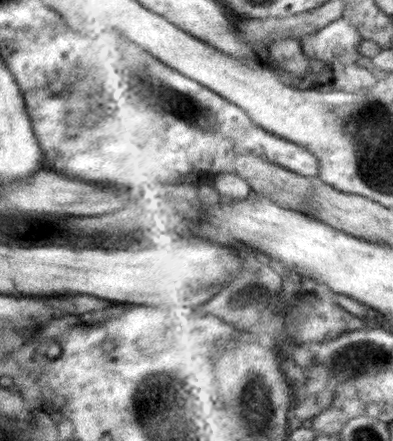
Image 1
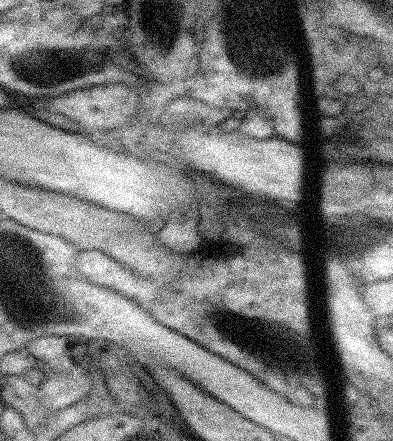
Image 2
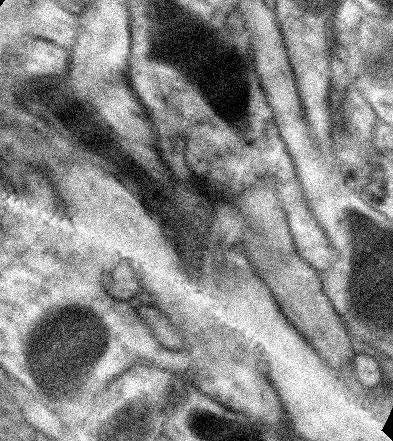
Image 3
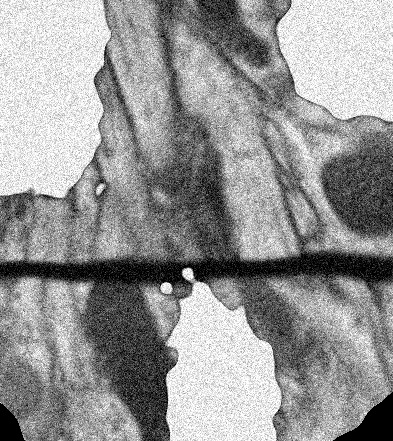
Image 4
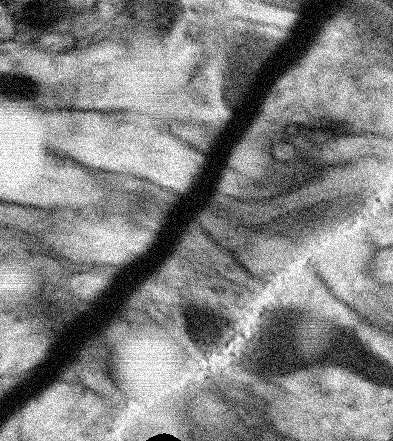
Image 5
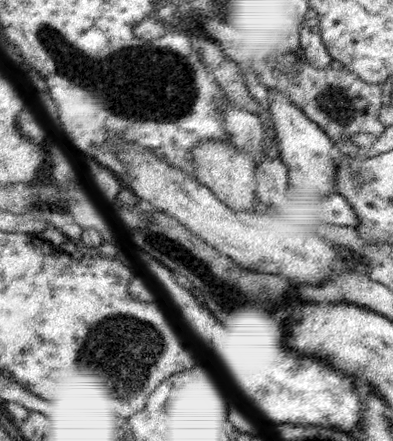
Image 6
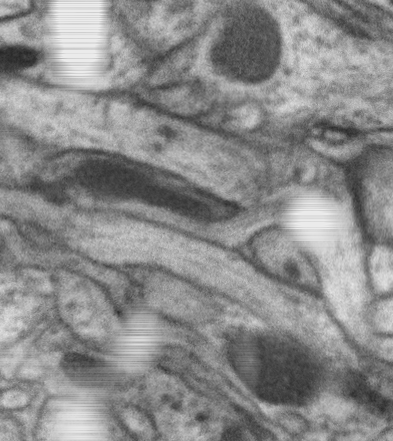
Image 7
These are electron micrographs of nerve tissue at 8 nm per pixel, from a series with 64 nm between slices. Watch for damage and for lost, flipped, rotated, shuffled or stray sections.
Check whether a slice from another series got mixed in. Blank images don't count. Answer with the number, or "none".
none

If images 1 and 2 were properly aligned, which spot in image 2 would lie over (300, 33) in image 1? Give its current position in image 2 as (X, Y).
(107, 397)

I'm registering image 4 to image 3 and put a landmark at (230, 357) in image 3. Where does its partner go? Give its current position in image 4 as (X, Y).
(209, 102)

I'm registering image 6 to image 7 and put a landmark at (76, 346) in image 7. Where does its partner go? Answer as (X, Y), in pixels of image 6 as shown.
(333, 133)

